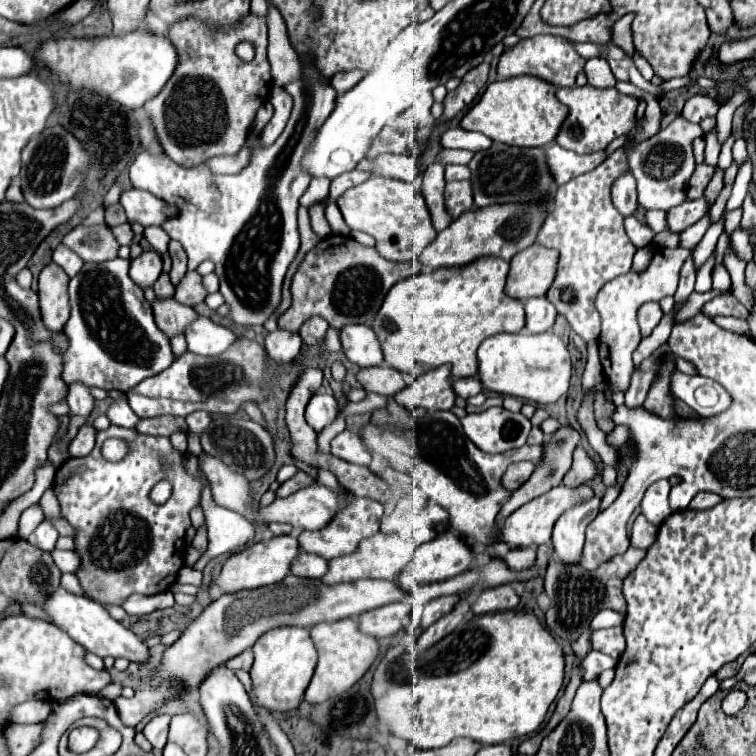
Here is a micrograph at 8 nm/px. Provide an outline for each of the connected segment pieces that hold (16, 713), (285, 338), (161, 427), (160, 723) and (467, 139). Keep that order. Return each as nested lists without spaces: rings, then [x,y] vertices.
[[[27,701],[17,707],[13,707],[11,721],[21,723],[21,725],[31,725],[31,723],[41,723],[43,719],[49,717],[51,705],[47,701]]]
[[[277,329],[267,335],[265,339],[265,351],[271,363],[271,369],[275,371],[277,367],[283,367],[285,363],[291,363],[299,351],[301,351],[301,337],[299,333],[289,333],[283,329]]]
[[[155,417],[155,419],[139,419],[135,431],[143,435],[171,435],[173,431],[187,431],[187,423],[175,417]]]
[[[157,715],[155,719],[151,719],[145,729],[143,729],[143,735],[147,737],[147,741],[153,745],[153,751],[159,753],[165,743],[167,743],[167,731],[169,731],[169,721],[171,721],[171,715]]]
[[[449,129],[443,133],[441,137],[443,147],[453,147],[453,149],[469,149],[469,151],[483,151],[487,147],[491,147],[491,139],[483,133],[475,133],[475,131],[467,131],[467,129]]]

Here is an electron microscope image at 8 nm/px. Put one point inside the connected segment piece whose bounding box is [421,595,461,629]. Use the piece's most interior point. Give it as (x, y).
(435, 609)

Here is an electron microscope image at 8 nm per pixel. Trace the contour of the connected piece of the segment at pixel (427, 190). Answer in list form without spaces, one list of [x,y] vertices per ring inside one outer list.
[[[431,163],[423,173],[423,185],[421,185],[421,193],[429,209],[435,231],[443,231],[443,227],[451,223],[451,217],[443,205],[443,189],[445,189],[443,175],[445,175],[445,167],[441,163]]]

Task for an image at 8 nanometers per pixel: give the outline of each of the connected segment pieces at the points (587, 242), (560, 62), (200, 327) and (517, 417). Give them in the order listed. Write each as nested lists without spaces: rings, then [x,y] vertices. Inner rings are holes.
[[[623,147],[617,149],[613,155],[609,155],[599,167],[595,167],[589,173],[583,173],[575,179],[571,179],[569,183],[561,185],[555,193],[555,211],[551,211],[551,215],[545,219],[543,229],[537,235],[537,243],[543,247],[551,247],[559,251],[559,269],[557,269],[557,277],[553,281],[553,285],[547,291],[547,299],[555,305],[555,309],[567,317],[567,321],[571,323],[573,331],[579,333],[583,337],[583,341],[595,341],[599,337],[599,315],[595,311],[593,299],[599,291],[599,287],[603,287],[603,283],[615,279],[617,275],[623,275],[631,269],[631,261],[633,255],[637,251],[637,247],[629,241],[629,237],[625,235],[623,229],[623,215],[613,207],[611,197],[609,197],[609,189],[611,183],[623,175],[623,171],[629,171],[627,167],[627,159],[623,159]]]
[[[535,35],[529,39],[521,39],[517,45],[507,47],[499,57],[497,79],[509,79],[517,75],[535,75],[541,77],[555,87],[571,87],[575,85],[575,77],[585,67],[585,59],[575,51],[575,43],[555,35]]]
[[[199,317],[191,327],[187,327],[185,337],[189,351],[201,357],[221,355],[237,341],[237,335],[231,329],[225,329],[207,317]]]
[[[491,407],[483,413],[469,413],[461,419],[465,435],[485,453],[503,453],[525,445],[531,423],[521,413]]]

